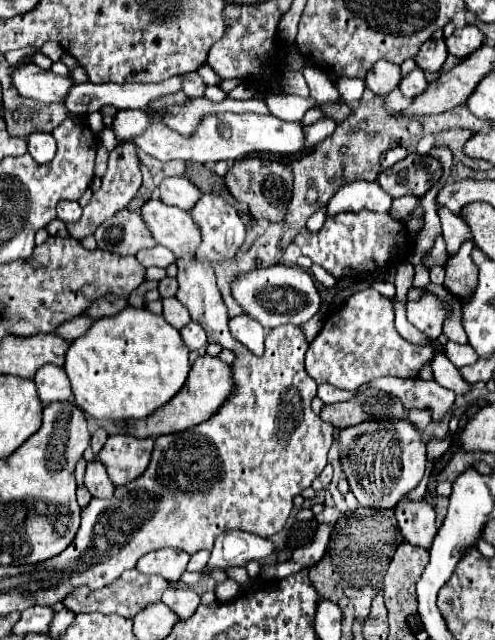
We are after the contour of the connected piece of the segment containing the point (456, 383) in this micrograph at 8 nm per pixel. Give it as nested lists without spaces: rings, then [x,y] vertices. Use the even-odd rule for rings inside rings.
[[[438,352],[434,356],[434,360],[432,360],[432,372],[434,372],[434,380],[440,386],[452,390],[456,396],[464,396],[464,394],[468,394],[472,390],[472,384],[468,384],[462,378],[462,374],[458,372],[458,368],[442,352]]]

